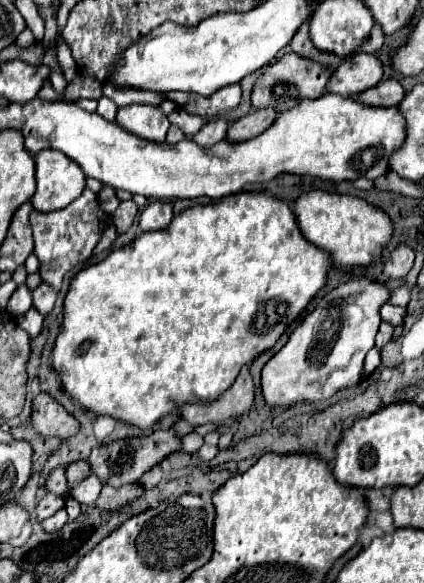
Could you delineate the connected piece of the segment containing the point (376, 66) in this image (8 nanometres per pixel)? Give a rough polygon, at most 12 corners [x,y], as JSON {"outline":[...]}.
{"outline":[[376,54],[342,62],[326,90],[352,98],[384,76]]}

